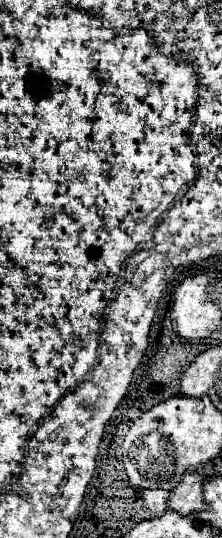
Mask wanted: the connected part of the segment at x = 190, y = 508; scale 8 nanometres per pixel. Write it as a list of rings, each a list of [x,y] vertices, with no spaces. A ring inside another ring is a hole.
[[[184,473],[182,481],[170,491],[168,497],[168,509],[190,515],[204,509],[204,497],[202,497],[202,483],[204,479],[194,473]]]

